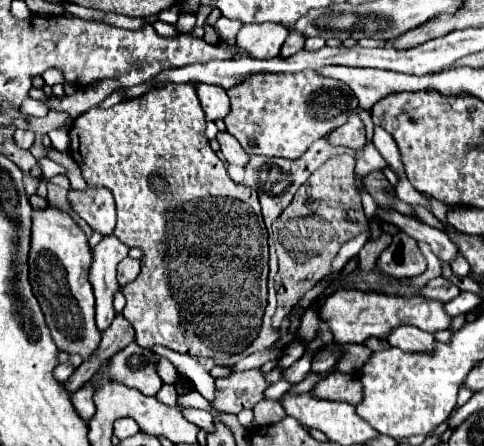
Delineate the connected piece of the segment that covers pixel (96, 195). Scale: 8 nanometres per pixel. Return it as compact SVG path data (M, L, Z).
M88 186L86 190L70 190L68 200L74 212L84 218L92 230L104 236L112 234L116 226L116 208L112 192Z

